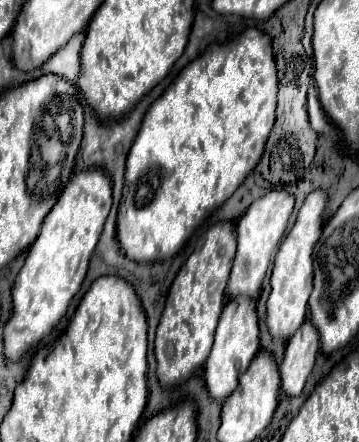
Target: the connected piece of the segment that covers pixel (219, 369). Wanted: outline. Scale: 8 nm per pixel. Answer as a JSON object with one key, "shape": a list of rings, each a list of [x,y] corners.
{"shape":[[[230,300],[220,316],[216,338],[212,352],[206,362],[204,380],[206,390],[212,400],[226,400],[230,392],[238,386],[238,378],[246,372],[252,358],[258,354],[258,314],[256,314],[256,300]]]}

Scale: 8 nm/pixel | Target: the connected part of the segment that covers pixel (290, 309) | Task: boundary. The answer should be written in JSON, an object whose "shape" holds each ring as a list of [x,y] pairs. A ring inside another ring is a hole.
{"shape":[[[314,190],[308,194],[304,206],[300,208],[298,220],[290,234],[284,238],[276,260],[274,260],[274,270],[272,270],[272,292],[266,302],[266,324],[268,330],[274,338],[278,340],[288,340],[304,322],[306,312],[308,312],[308,296],[312,292],[312,278],[314,278],[314,266],[312,266],[312,250],[320,238],[322,232],[322,212],[326,208],[326,192],[324,190]]]}

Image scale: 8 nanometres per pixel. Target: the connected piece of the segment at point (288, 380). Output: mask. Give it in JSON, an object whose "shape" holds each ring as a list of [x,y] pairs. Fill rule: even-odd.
{"shape":[[[306,318],[304,326],[288,340],[286,354],[280,366],[282,392],[286,396],[298,396],[306,384],[308,374],[314,368],[318,354],[318,332]]]}

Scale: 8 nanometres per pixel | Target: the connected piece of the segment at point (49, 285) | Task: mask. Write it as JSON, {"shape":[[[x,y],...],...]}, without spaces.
{"shape":[[[100,170],[74,172],[62,196],[44,218],[42,230],[30,246],[24,266],[12,284],[12,316],[4,326],[6,362],[18,362],[30,346],[48,336],[66,314],[72,298],[82,286],[90,256],[102,234],[112,208],[110,178]]]}

